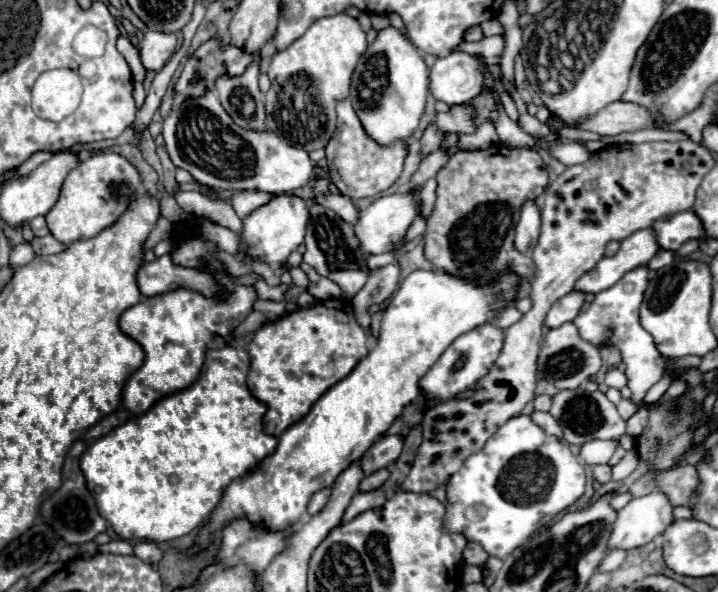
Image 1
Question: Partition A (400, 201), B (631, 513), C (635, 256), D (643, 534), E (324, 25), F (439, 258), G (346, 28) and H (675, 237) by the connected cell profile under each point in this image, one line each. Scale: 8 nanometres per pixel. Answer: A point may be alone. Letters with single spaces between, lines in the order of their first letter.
A
B D
C
E G
F
H

